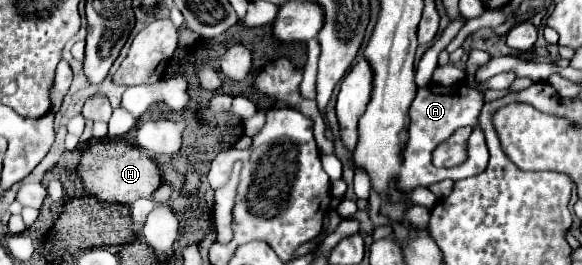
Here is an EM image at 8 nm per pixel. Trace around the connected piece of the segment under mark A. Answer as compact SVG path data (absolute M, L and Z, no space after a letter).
M465 81L457 83L453 87L441 87L441 85L421 87L417 91L417 97L411 103L411 109L409 109L409 115L411 115L409 141L407 141L407 145L403 149L403 165L401 165L401 171L397 175L395 187L401 193L411 193L417 187L429 187L429 185L433 185L437 181L443 181L443 179L459 181L459 179L473 177L473 175L479 175L481 171L485 171L489 151L487 151L483 133L471 133L471 137L469 137L469 159L463 165L453 167L453 169L437 169L431 163L433 149L441 141L445 141L447 137L451 137L451 133L457 127L465 127L465 125L477 127L479 125L477 117L481 113L481 107L483 107L483 91L471 89Z

